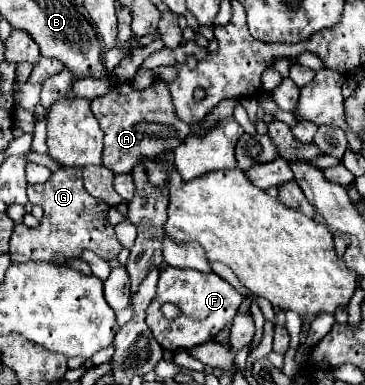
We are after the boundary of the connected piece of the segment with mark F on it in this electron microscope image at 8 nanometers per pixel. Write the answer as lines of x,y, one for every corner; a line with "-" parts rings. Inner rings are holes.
164,267
160,273
156,297
146,309
146,323
156,337
156,341
164,347
174,351
176,347
192,349
198,345
208,343
214,333
218,333
223,327
231,323
242,303
242,295
222,277
216,273
200,273
192,269
176,269
176,267
-
162,303
176,303
182,311
182,315
174,321
166,321
160,313

